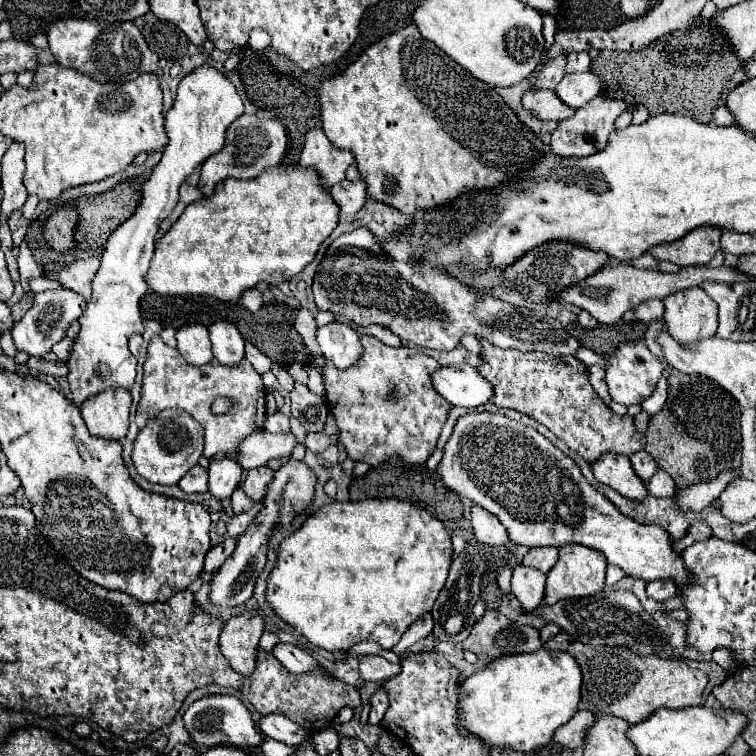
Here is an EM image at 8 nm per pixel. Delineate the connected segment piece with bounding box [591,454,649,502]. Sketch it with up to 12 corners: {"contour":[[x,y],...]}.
{"contour":[[605,454],[595,478],[625,498],[643,502],[645,482],[627,456]]}

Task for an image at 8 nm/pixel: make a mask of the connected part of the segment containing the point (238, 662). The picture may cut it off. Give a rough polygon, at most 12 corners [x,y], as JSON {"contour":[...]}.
{"contour":[[243,612],[219,648],[235,672],[253,674],[263,620]]}

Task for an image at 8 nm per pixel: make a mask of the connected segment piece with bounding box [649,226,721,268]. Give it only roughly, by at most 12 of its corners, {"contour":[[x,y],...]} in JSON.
{"contour":[[693,230],[671,246],[649,250],[657,260],[705,266],[719,250],[719,230]]}

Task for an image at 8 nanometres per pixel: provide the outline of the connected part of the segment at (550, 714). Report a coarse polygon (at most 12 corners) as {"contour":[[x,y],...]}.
{"contour":[[541,648],[461,686],[465,734],[531,752],[577,714],[581,668]]}

